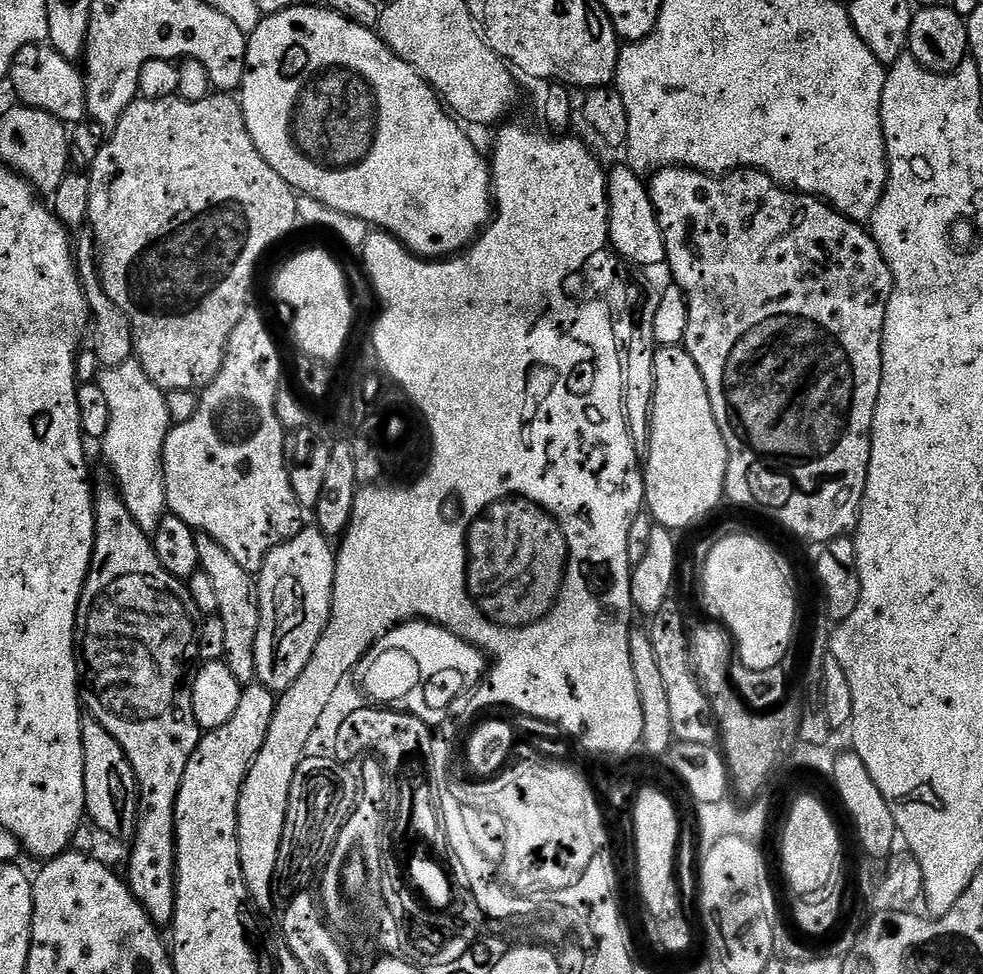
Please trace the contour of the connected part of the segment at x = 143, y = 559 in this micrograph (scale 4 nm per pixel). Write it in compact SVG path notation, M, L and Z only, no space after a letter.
M109 486L95 493L96 497L96 545L92 551L92 567L88 570L88 577L84 583L84 589L80 595L80 601L78 602L78 610L76 611L76 673L80 676L80 698L83 707L86 709L87 715L91 719L97 720L102 727L107 730L111 736L116 739L118 746L122 746L122 750L126 754L126 758L130 762L130 766L134 770L134 778L136 779L136 790L139 795L140 801L138 802L138 818L136 819L136 835L132 837L130 841L130 847L132 847L132 853L128 856L128 876L126 875L126 883L129 888L132 889L132 896L140 903L146 910L146 914L153 920L157 926L171 925L172 915L174 914L174 906L176 905L176 799L178 798L178 790L182 786L182 774L186 774L186 762L190 762L190 754L194 754L194 750L198 746L200 737L202 735L202 729L198 726L198 722L194 718L194 706L192 705L192 678L194 675L194 667L192 663L197 663L198 660L198 646L196 645L196 637L198 635L197 621L192 621L191 616L194 616L196 607L192 601L192 595L188 593L187 583L181 582L179 579L171 576L166 568L162 566L162 563L158 560L158 555L155 554L155 550L152 548L152 541L149 533L142 530L142 526L138 526L138 522L134 522L134 518L130 518L130 510L126 510L126 502L122 502L119 491L115 487Z

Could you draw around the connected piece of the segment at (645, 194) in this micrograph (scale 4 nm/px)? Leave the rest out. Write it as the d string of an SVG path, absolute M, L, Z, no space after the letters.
M621 166L608 172L608 243L611 251L618 253L621 258L640 270L649 270L665 263L666 242L662 238L660 223L652 205L650 188L642 181L641 173L633 168Z

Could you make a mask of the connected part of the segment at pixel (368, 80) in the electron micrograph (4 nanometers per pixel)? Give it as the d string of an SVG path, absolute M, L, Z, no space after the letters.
M297 6L261 19L258 27L248 36L246 70L244 82L238 89L238 99L246 118L246 130L254 146L258 146L258 154L262 154L262 158L277 174L282 174L282 178L286 178L286 182L295 192L330 206L330 210L364 220L373 229L389 232L391 236L404 243L409 252L417 256L451 257L467 248L489 223L490 201L493 199L492 174L485 153L483 156L472 145L471 138L463 132L465 129L457 123L453 113L445 107L436 91L417 74L414 66L410 66L402 58L398 58L398 54L391 52L373 29L358 26L327 6L321 8Z

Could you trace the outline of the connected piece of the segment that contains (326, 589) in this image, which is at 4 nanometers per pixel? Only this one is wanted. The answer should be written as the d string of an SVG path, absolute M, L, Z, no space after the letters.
M315 526L301 527L300 533L282 542L266 558L262 570L258 573L260 586L260 625L258 626L258 642L254 646L254 662L256 663L256 680L266 685L271 692L286 691L306 670L306 662L310 662L310 654L314 654L314 646L318 646L318 638L322 638L322 630L326 630L328 619L332 617L332 591L336 577L336 552L334 544Z

